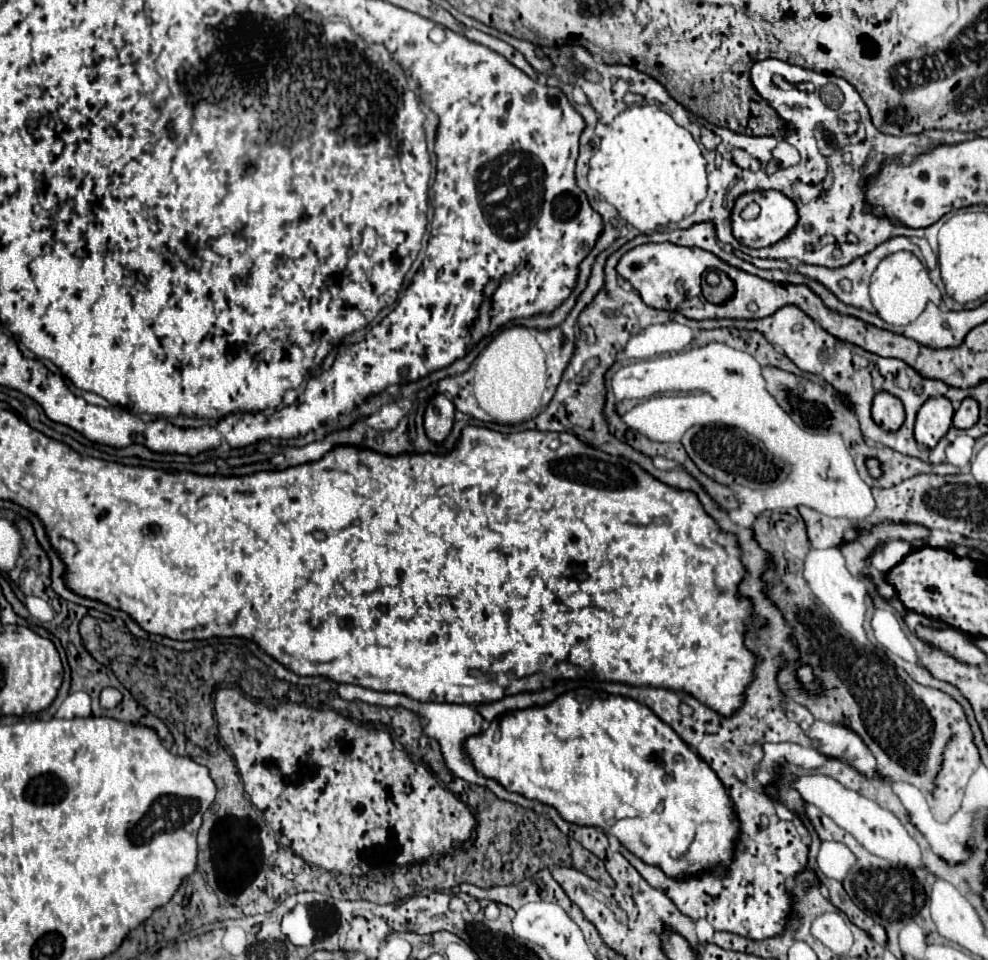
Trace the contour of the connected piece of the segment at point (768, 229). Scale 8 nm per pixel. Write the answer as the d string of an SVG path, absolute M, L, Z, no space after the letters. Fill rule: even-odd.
M759 190L759 192L749 192L749 194L743 194L737 202L735 202L735 208L733 208L733 236L749 246L749 248L765 248L765 246L771 246L771 244L777 244L779 240L783 240L799 222L799 214L797 214L797 206L791 198L787 198L785 194L777 192L777 190ZM751 202L759 204L761 206L761 214L757 220L745 220L741 216L741 212L745 210L745 206L749 206Z

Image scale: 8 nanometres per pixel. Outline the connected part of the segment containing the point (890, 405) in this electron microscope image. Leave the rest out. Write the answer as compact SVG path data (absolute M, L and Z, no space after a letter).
M879 392L879 396L875 396L873 400L873 420L887 432L899 430L905 420L901 400L891 396L889 392Z

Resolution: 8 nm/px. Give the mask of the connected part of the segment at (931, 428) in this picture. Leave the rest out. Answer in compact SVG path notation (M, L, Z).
M931 398L917 412L915 422L915 440L921 446L935 448L937 442L947 434L953 420L953 406L947 398Z

